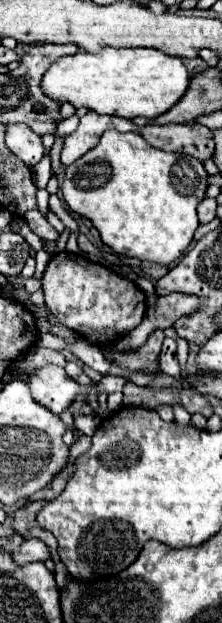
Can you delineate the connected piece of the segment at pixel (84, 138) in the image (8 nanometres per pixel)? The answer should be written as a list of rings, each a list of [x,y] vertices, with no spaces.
[[[87,112],[81,122],[79,128],[69,134],[65,138],[63,144],[63,152],[61,152],[61,162],[63,166],[73,164],[75,160],[79,160],[83,154],[87,154],[91,148],[95,148],[99,144],[99,138],[105,130],[119,130],[119,132],[131,132],[137,130],[135,124],[131,120],[119,118],[119,116],[101,116],[97,112]]]

